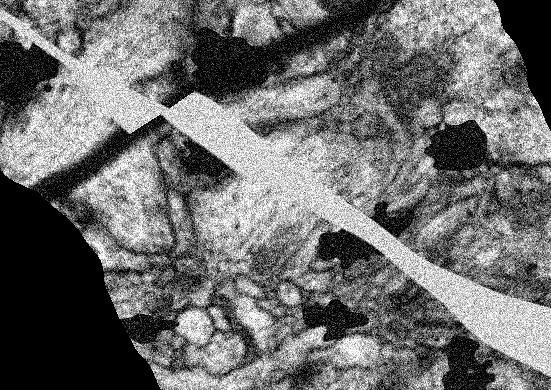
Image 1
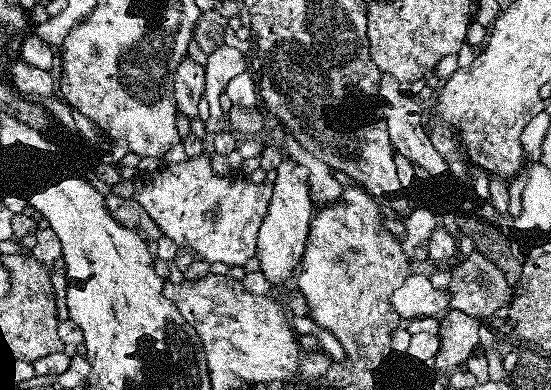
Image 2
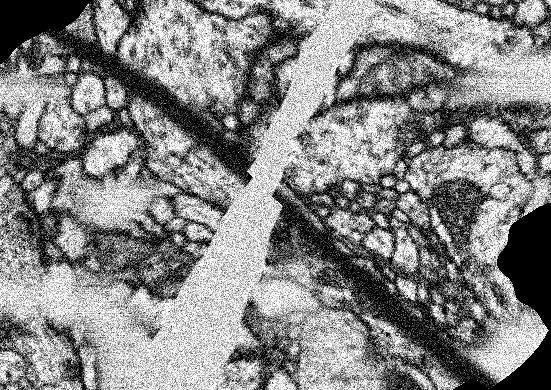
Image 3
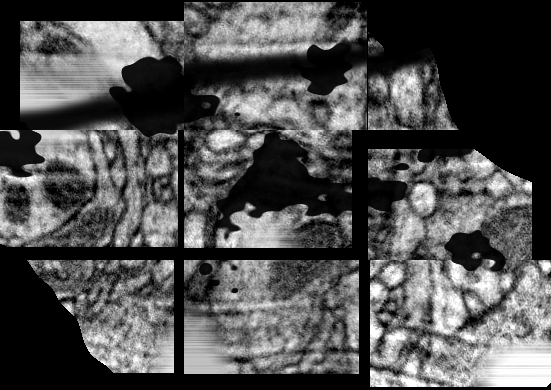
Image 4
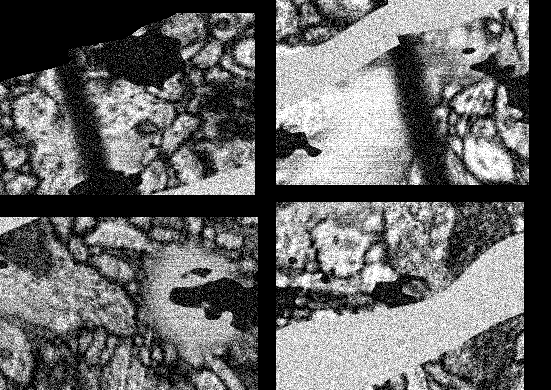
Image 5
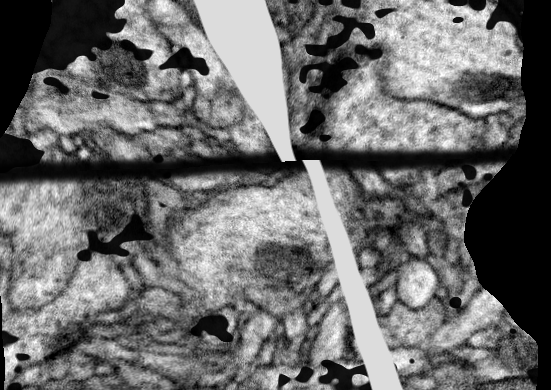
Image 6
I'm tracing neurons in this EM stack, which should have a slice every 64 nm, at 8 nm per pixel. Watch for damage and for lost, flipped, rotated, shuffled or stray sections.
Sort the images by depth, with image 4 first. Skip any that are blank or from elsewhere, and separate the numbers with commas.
4, 5, 6, 1, 3, 2

